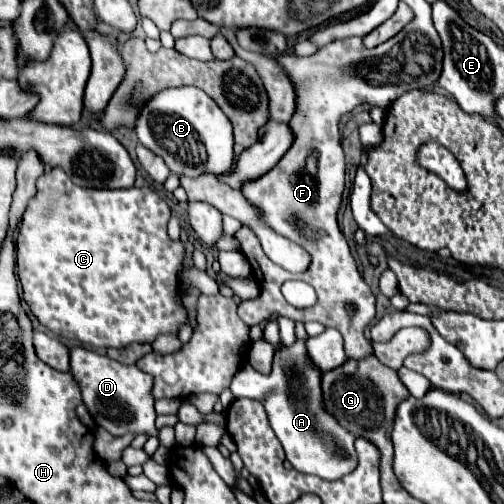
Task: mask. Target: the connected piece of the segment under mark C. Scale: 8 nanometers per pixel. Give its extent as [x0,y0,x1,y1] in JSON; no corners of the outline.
[18,169,186,347]

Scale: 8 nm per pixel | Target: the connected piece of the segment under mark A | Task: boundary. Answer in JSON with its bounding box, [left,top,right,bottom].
[230,321,356,479]

